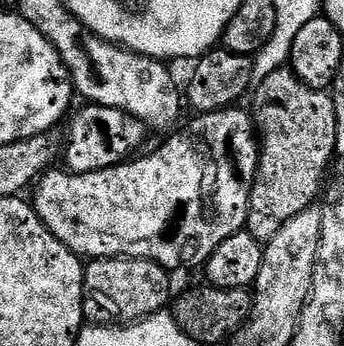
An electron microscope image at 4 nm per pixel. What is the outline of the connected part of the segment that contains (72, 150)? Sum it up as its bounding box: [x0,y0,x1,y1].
[63,104,141,174]

